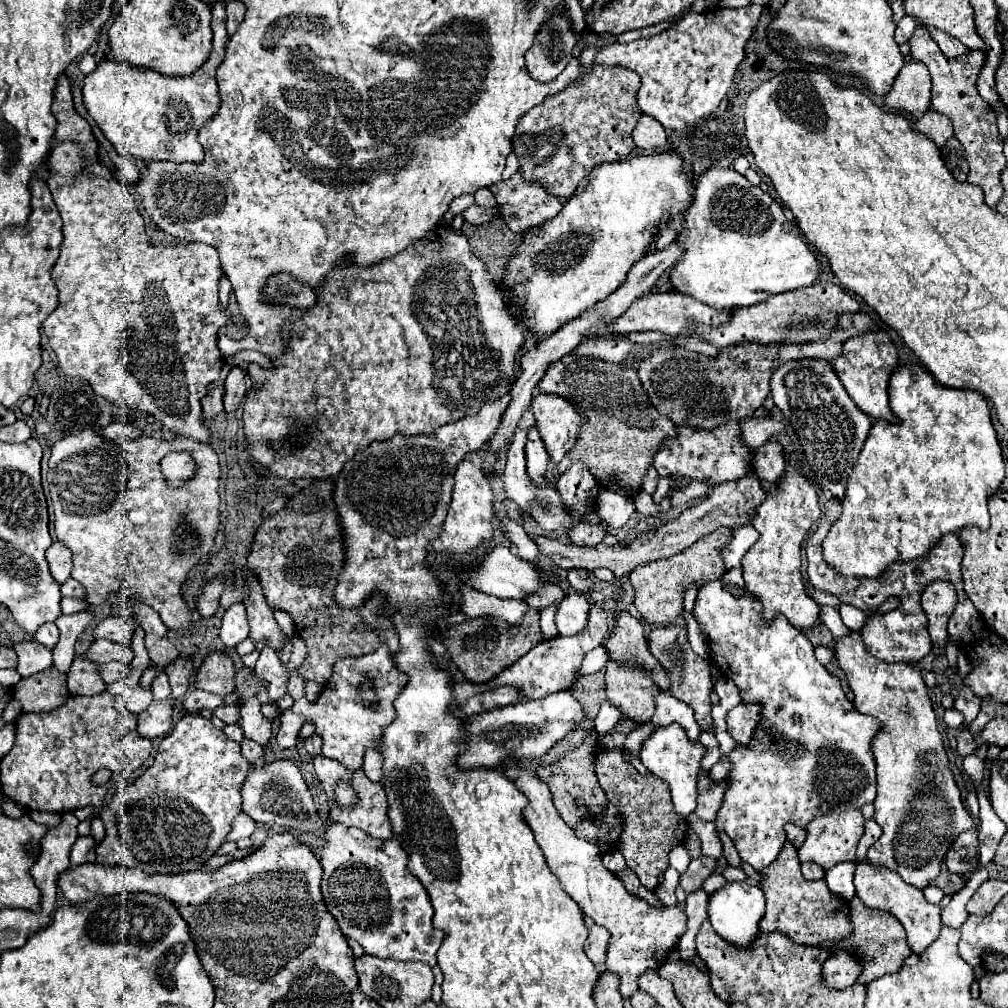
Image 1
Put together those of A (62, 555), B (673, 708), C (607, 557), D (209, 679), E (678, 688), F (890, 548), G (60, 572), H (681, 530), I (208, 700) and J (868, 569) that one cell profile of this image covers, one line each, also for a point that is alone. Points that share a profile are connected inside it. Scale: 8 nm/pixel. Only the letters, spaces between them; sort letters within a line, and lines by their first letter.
A G
B
C H
D
E
F J
I

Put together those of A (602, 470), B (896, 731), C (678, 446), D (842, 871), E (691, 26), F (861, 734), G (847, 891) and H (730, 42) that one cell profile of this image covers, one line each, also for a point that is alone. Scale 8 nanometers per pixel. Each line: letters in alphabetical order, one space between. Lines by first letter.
A
B
C
D G
E H
F

